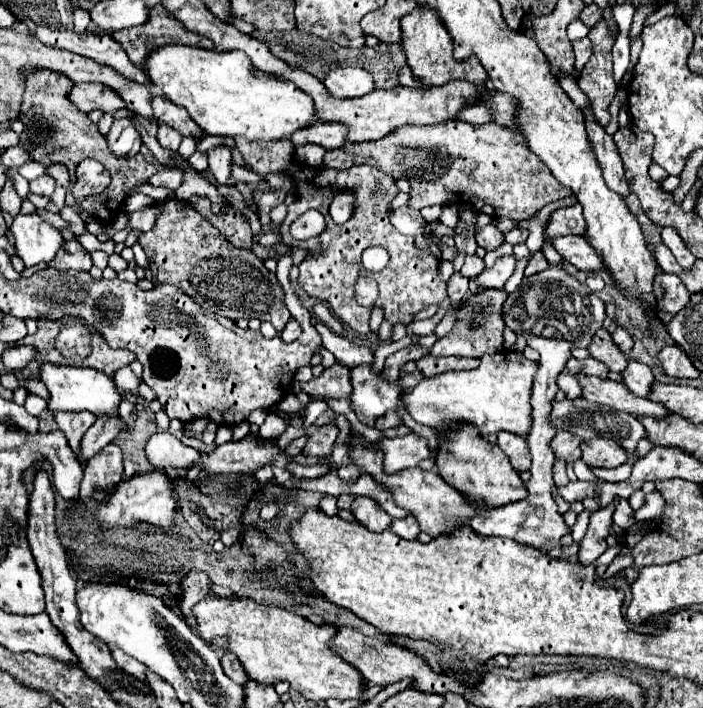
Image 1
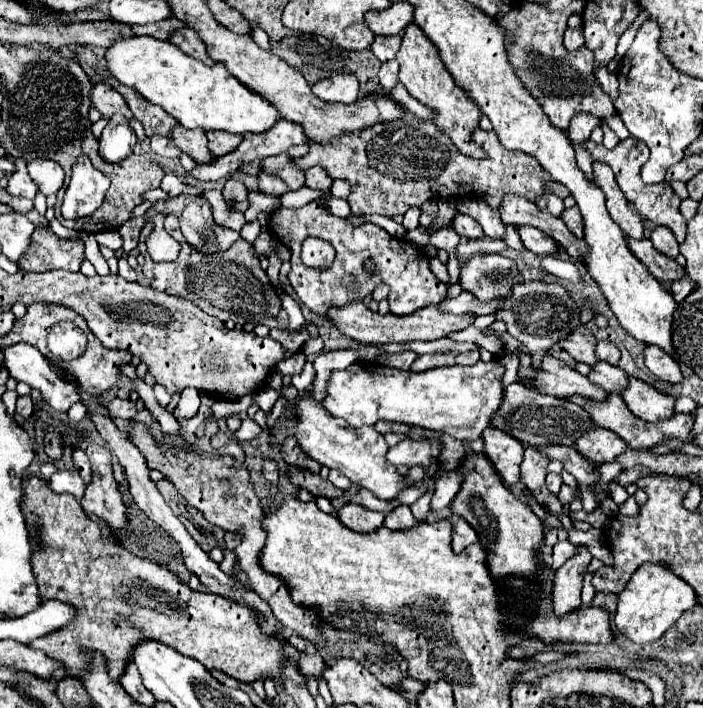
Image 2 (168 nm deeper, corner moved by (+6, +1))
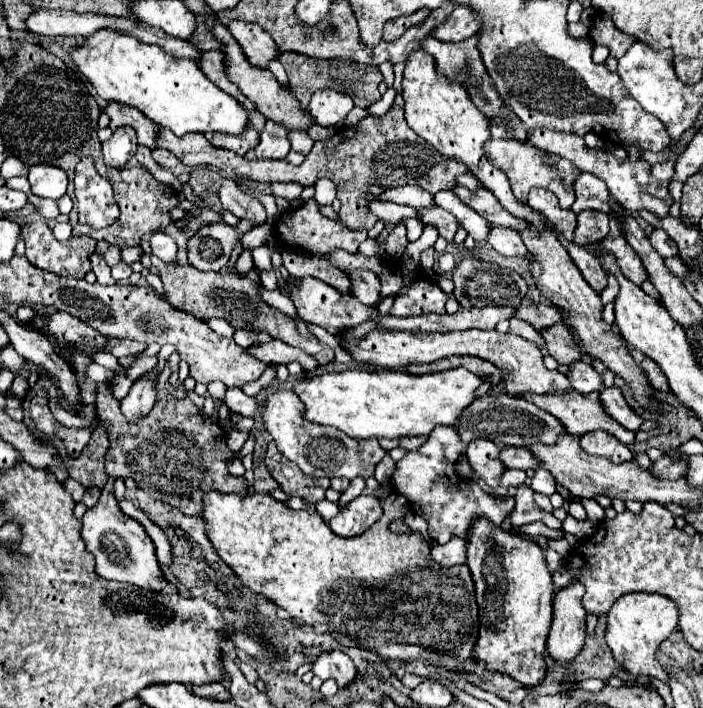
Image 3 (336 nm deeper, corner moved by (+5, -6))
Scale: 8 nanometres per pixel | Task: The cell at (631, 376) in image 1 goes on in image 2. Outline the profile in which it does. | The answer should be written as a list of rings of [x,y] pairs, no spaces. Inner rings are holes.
[[[596,362],[588,374],[596,386],[604,388],[606,392],[622,392],[628,384],[628,376],[618,366],[608,366],[606,362]]]

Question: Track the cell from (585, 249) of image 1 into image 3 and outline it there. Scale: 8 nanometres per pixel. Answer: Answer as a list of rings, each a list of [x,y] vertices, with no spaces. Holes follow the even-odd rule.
[[[491,227],[489,233],[489,245],[499,251],[501,255],[513,255],[513,257],[529,257],[529,249],[525,247],[519,231],[507,229],[507,227]]]

